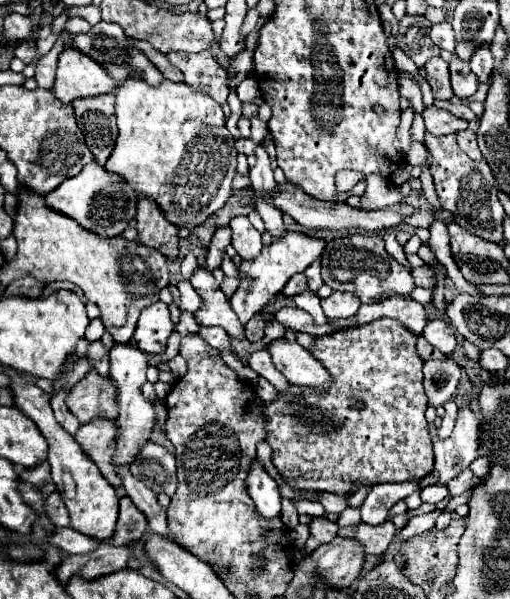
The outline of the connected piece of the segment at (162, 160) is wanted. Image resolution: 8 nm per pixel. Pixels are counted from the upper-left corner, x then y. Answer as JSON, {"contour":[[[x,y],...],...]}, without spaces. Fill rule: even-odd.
{"contour":[[[132,76],[116,90],[116,124],[120,134],[104,166],[106,172],[128,182],[140,198],[156,202],[168,222],[190,230],[204,224],[208,216],[228,202],[238,154],[234,150],[234,138],[226,130],[222,106],[206,98],[204,92],[194,92],[188,84],[172,80],[164,80],[158,88],[152,88],[146,86],[142,78]]]}

